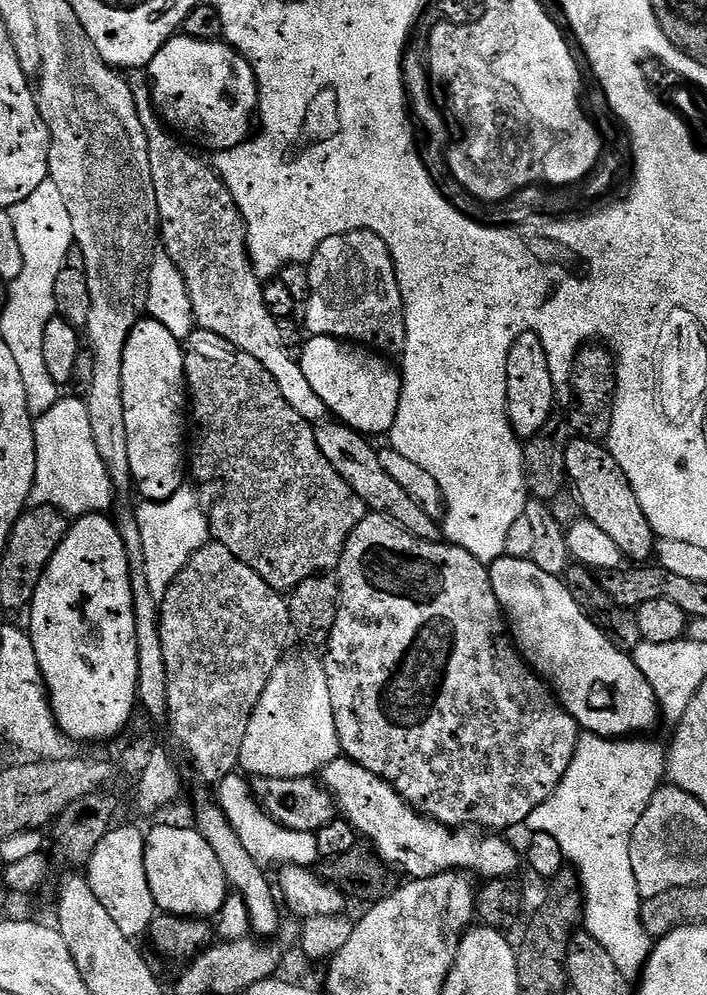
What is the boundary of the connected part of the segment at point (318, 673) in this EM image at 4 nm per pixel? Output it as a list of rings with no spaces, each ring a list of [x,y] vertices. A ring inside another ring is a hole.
[[[319,655],[304,656],[301,660],[285,659],[274,670],[250,718],[250,724],[246,726],[246,736],[242,738],[240,768],[248,771],[252,778],[312,778],[323,773],[326,765],[341,759],[341,756],[338,730],[334,726],[334,706],[330,702],[330,686],[326,682],[323,659]]]

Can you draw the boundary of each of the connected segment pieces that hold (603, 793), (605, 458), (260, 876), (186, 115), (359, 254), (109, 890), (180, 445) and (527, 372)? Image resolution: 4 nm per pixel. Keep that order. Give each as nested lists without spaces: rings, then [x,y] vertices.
[[[584,732],[578,738],[574,758],[554,794],[550,794],[550,798],[546,798],[546,802],[542,802],[526,822],[529,833],[545,832],[556,839],[558,846],[562,846],[565,861],[575,868],[580,878],[584,898],[583,931],[591,934],[598,946],[610,954],[614,966],[618,966],[624,978],[643,973],[644,963],[654,947],[653,937],[649,936],[640,918],[642,897],[638,882],[634,882],[634,866],[630,866],[630,838],[634,826],[638,826],[638,818],[646,814],[650,798],[654,798],[662,786],[663,780],[660,779],[664,776],[664,752],[654,741],[646,739],[650,738],[609,738]]]
[[[583,438],[569,439],[568,444],[564,447],[564,453],[566,454],[566,470],[568,471],[567,479],[574,489],[576,497],[580,499],[580,511],[583,519],[594,522],[594,526],[598,526],[598,530],[602,530],[602,534],[607,534],[629,561],[651,561],[654,556],[657,537],[652,531],[650,522],[644,517],[642,506],[638,506],[638,498],[622,470],[622,466],[618,466],[618,462],[614,462],[612,453],[603,443]]]
[[[219,803],[202,805],[196,812],[194,827],[202,834],[202,838],[206,838],[206,842],[210,842],[210,850],[218,854],[218,862],[222,862],[222,870],[226,874],[231,891],[240,895],[246,902],[246,910],[250,910],[252,932],[260,938],[275,937],[272,935],[275,932],[277,935],[281,931],[282,919],[280,920],[281,905],[278,903],[273,881],[271,884],[267,874],[264,873],[267,871],[254,858],[250,858],[250,854],[246,854],[246,846],[242,846],[242,838],[238,838],[234,826],[226,818]]]
[[[177,34],[164,43],[158,54],[154,54],[146,69],[146,75],[149,76],[147,79],[150,81],[150,95],[156,115],[173,133],[197,140],[202,147],[209,148],[209,153],[212,154],[229,152],[231,148],[236,148],[253,135],[254,117],[257,115],[260,103],[256,75],[248,61],[235,48],[228,47],[227,43],[195,40]]]
[[[359,231],[327,236],[306,265],[309,274],[309,298],[304,324],[312,336],[334,336],[337,340],[359,344],[385,357],[399,357],[404,350],[404,303],[398,290],[396,267],[386,242],[373,232]]]
[[[113,827],[104,835],[102,842],[98,842],[86,865],[86,875],[94,894],[98,894],[98,902],[106,906],[118,930],[133,938],[143,937],[158,914],[154,894],[150,894],[150,882],[146,882],[144,838],[145,833],[136,828]]]
[[[141,318],[126,338],[126,350],[122,354],[122,410],[126,416],[126,450],[130,458],[131,479],[134,488],[144,495],[145,501],[165,500],[186,484],[186,409],[190,397],[184,378],[184,346],[174,338],[162,322]]]
[[[521,331],[510,346],[510,354],[506,358],[506,398],[508,399],[508,416],[513,431],[521,441],[527,442],[543,430],[548,421],[553,419],[552,403],[556,400],[556,384],[552,381],[553,365],[546,358],[546,350],[536,332]]]

